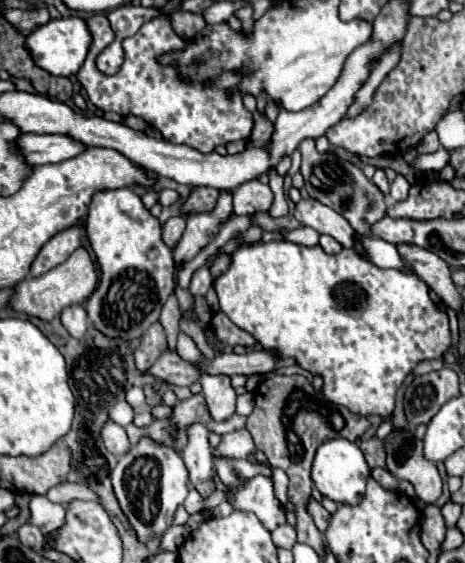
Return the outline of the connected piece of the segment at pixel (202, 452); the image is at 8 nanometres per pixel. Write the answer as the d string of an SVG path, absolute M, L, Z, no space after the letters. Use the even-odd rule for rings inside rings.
M192 423L186 427L188 443L182 449L182 459L190 473L190 483L208 497L214 491L212 483L212 447L208 445L208 429L202 423Z

